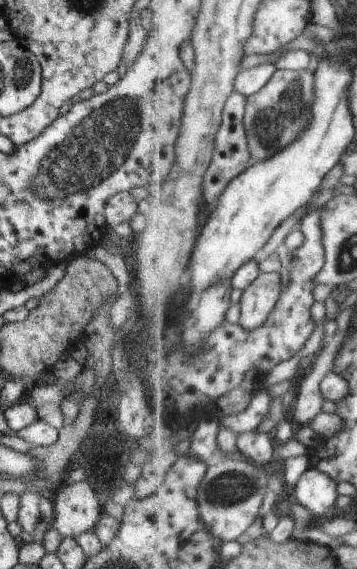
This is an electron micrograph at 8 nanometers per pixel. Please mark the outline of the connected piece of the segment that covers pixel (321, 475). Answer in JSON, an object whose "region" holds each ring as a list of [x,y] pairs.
{"region":[[[310,467],[294,488],[295,498],[312,513],[314,519],[321,521],[331,517],[336,508],[338,485],[330,474]]]}

